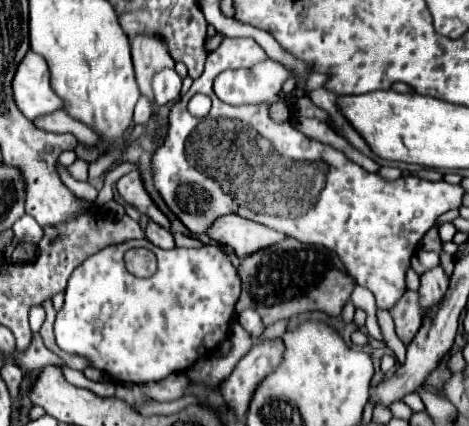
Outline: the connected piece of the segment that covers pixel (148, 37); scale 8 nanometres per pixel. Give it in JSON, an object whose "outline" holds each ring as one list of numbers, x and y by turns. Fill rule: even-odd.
{"outline":[[136,34,130,40,132,44,132,60,136,70,136,82,140,92,152,100,150,76,158,72,158,68,174,68,174,60,168,52,168,44,156,34]]}

